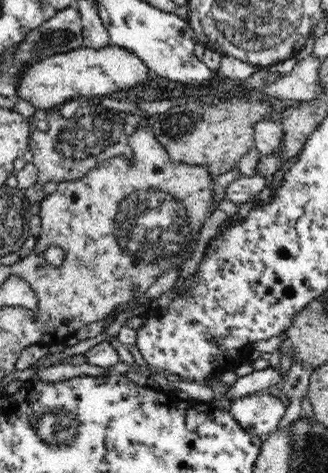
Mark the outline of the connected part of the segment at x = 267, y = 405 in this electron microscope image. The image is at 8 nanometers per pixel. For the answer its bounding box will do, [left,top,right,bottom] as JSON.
[227,394,287,436]

